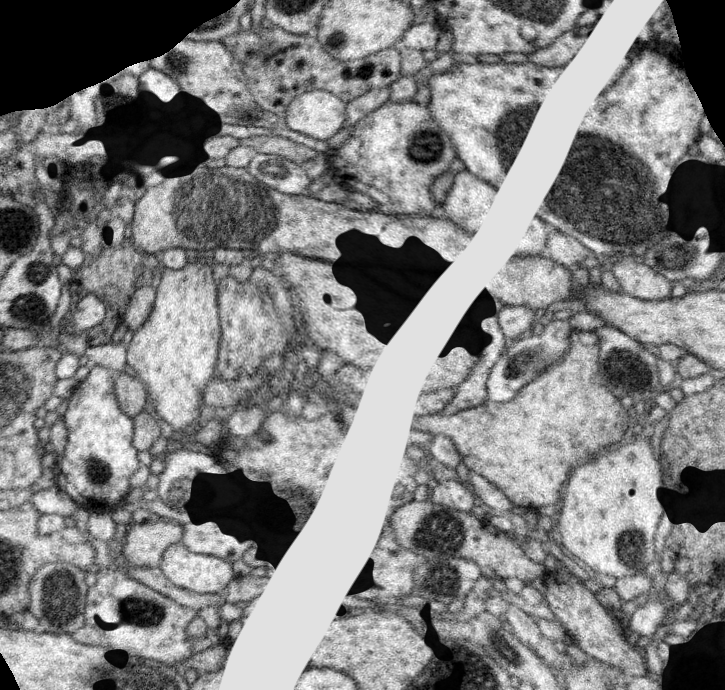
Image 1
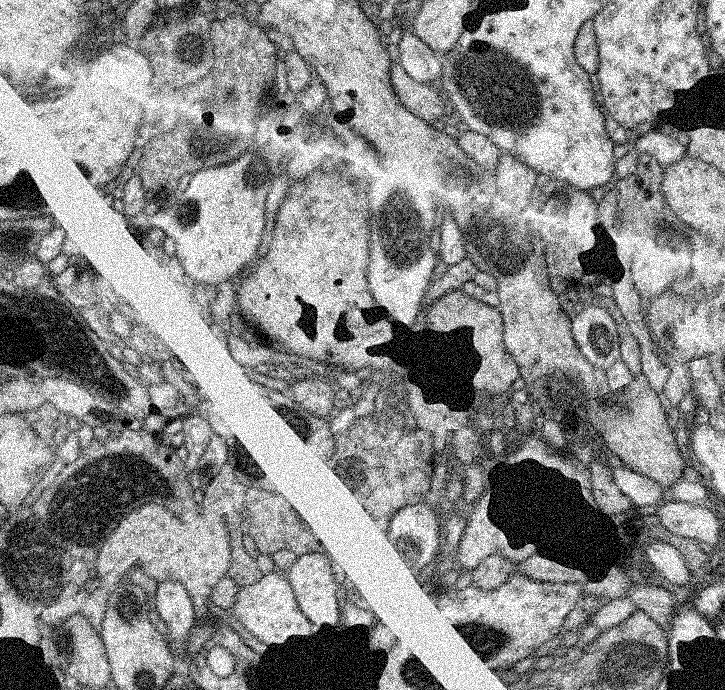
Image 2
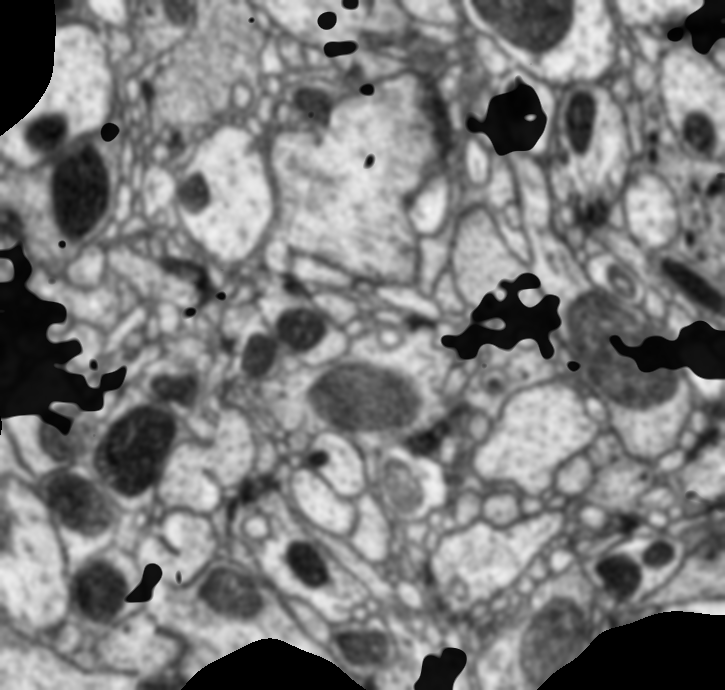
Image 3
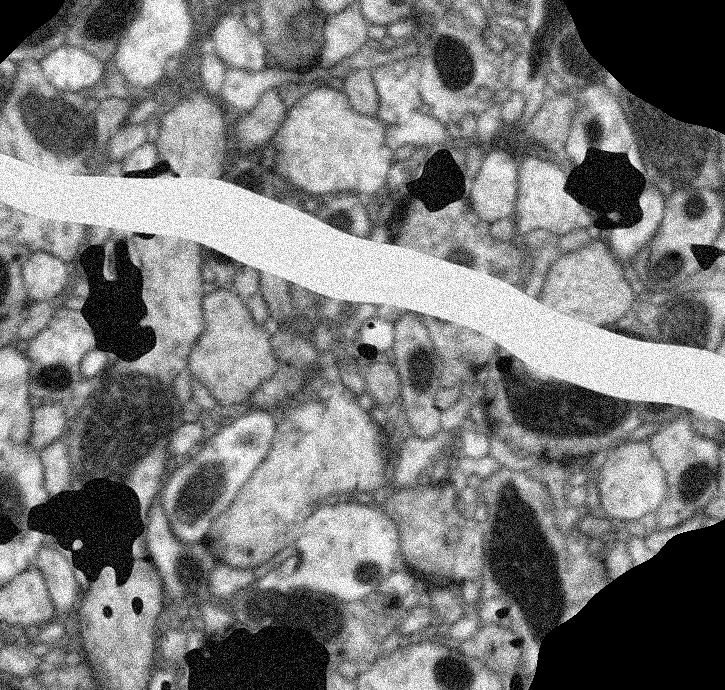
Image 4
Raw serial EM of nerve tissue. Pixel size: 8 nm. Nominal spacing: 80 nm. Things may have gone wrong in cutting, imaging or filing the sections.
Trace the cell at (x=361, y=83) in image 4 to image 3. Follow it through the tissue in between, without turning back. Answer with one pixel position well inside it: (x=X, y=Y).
(x=501, y=510)

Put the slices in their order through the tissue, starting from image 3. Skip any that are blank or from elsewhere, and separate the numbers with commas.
3, 1, 2, 4

